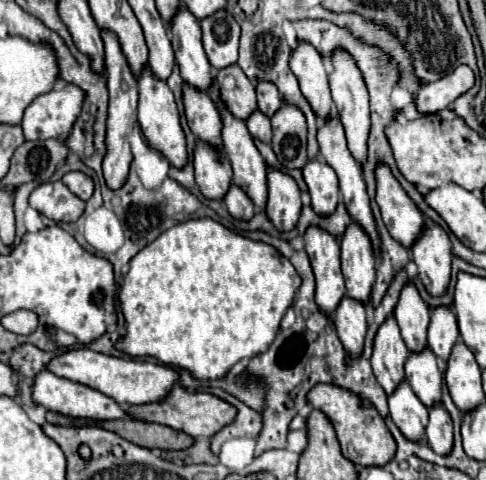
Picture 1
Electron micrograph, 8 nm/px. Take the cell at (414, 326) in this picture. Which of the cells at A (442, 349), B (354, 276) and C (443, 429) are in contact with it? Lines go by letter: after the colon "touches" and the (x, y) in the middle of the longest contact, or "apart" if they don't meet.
A: touches (427, 327)
B: apart
C: apart

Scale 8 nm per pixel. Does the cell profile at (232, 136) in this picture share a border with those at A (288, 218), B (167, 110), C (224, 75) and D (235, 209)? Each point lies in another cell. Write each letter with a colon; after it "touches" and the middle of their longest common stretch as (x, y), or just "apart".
A: touches (266, 186)
B: apart
C: touches (233, 114)
D: touches (245, 192)

